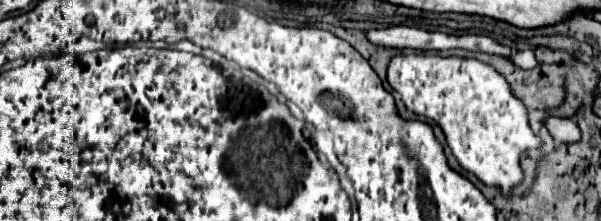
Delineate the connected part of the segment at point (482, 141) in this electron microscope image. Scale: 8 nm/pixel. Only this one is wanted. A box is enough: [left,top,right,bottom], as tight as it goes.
[388,54,540,194]

